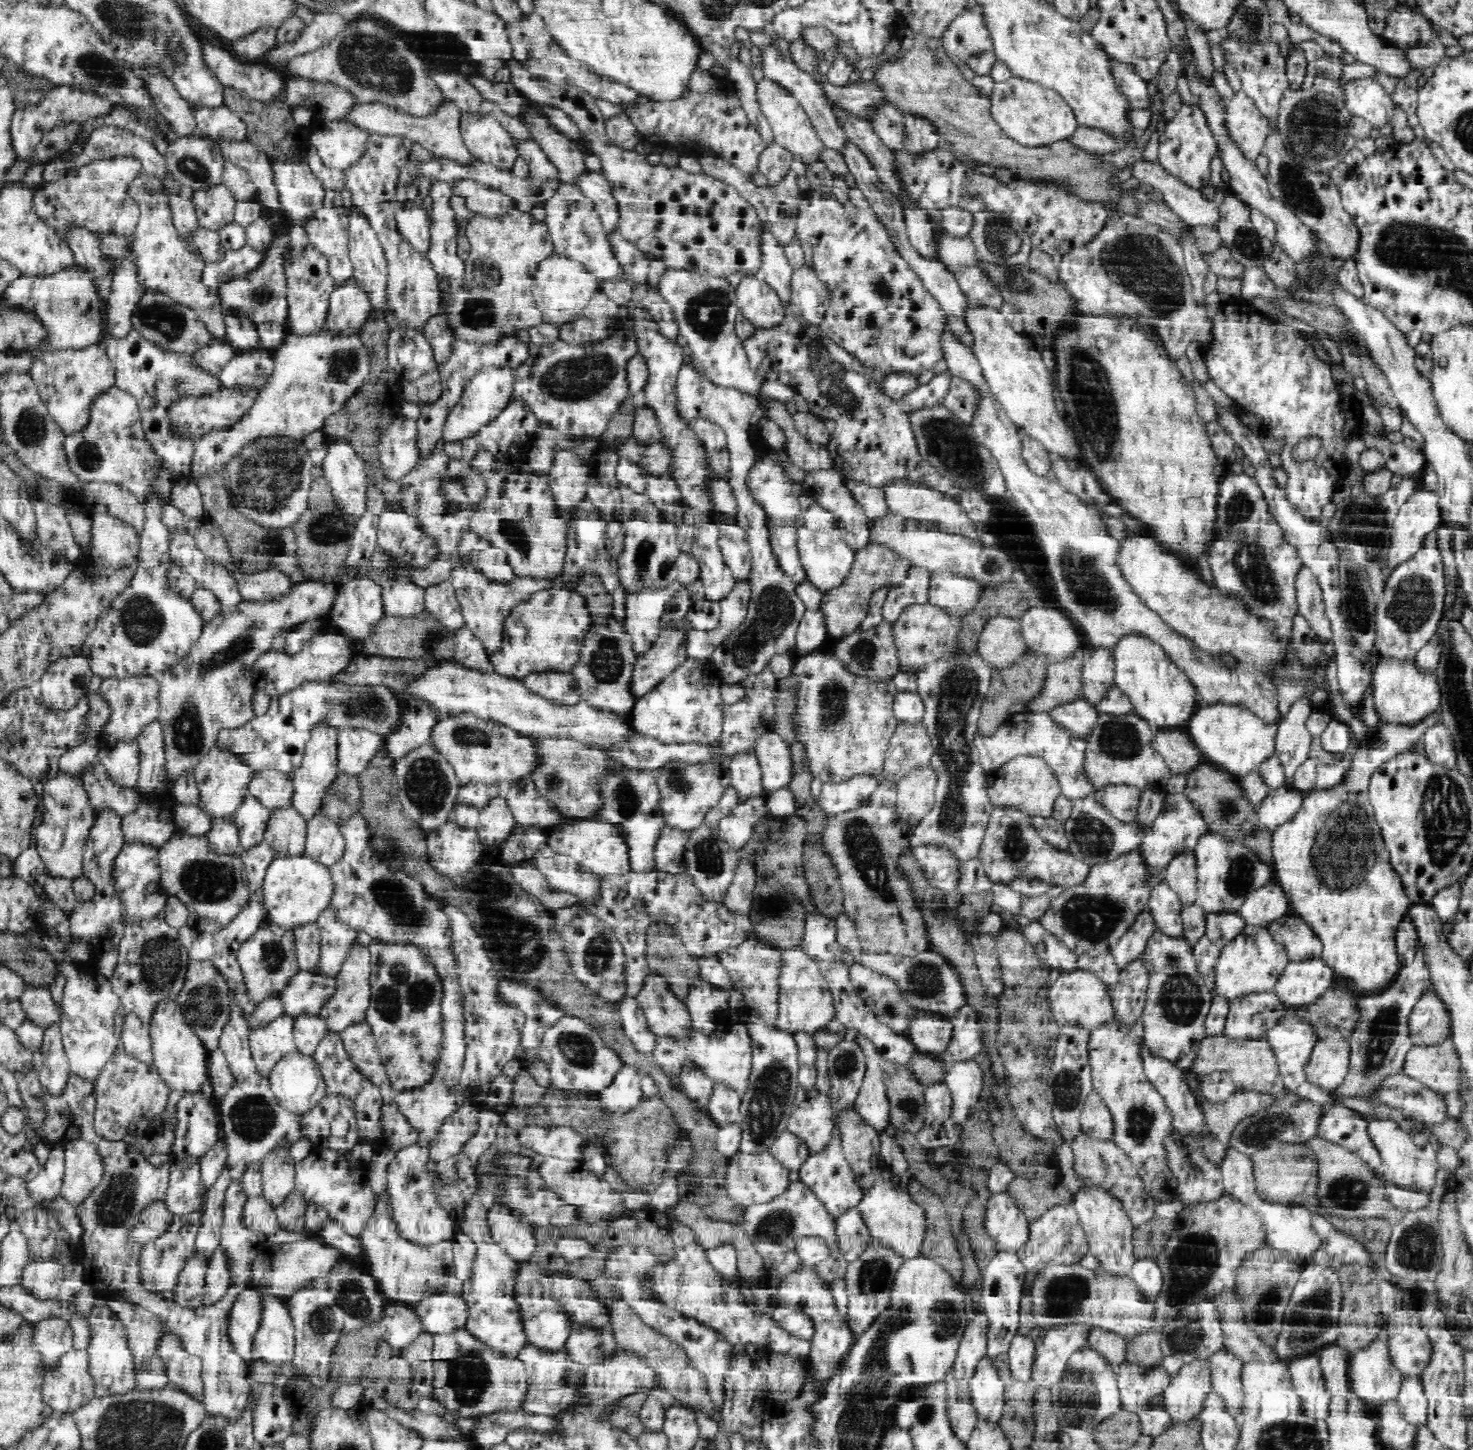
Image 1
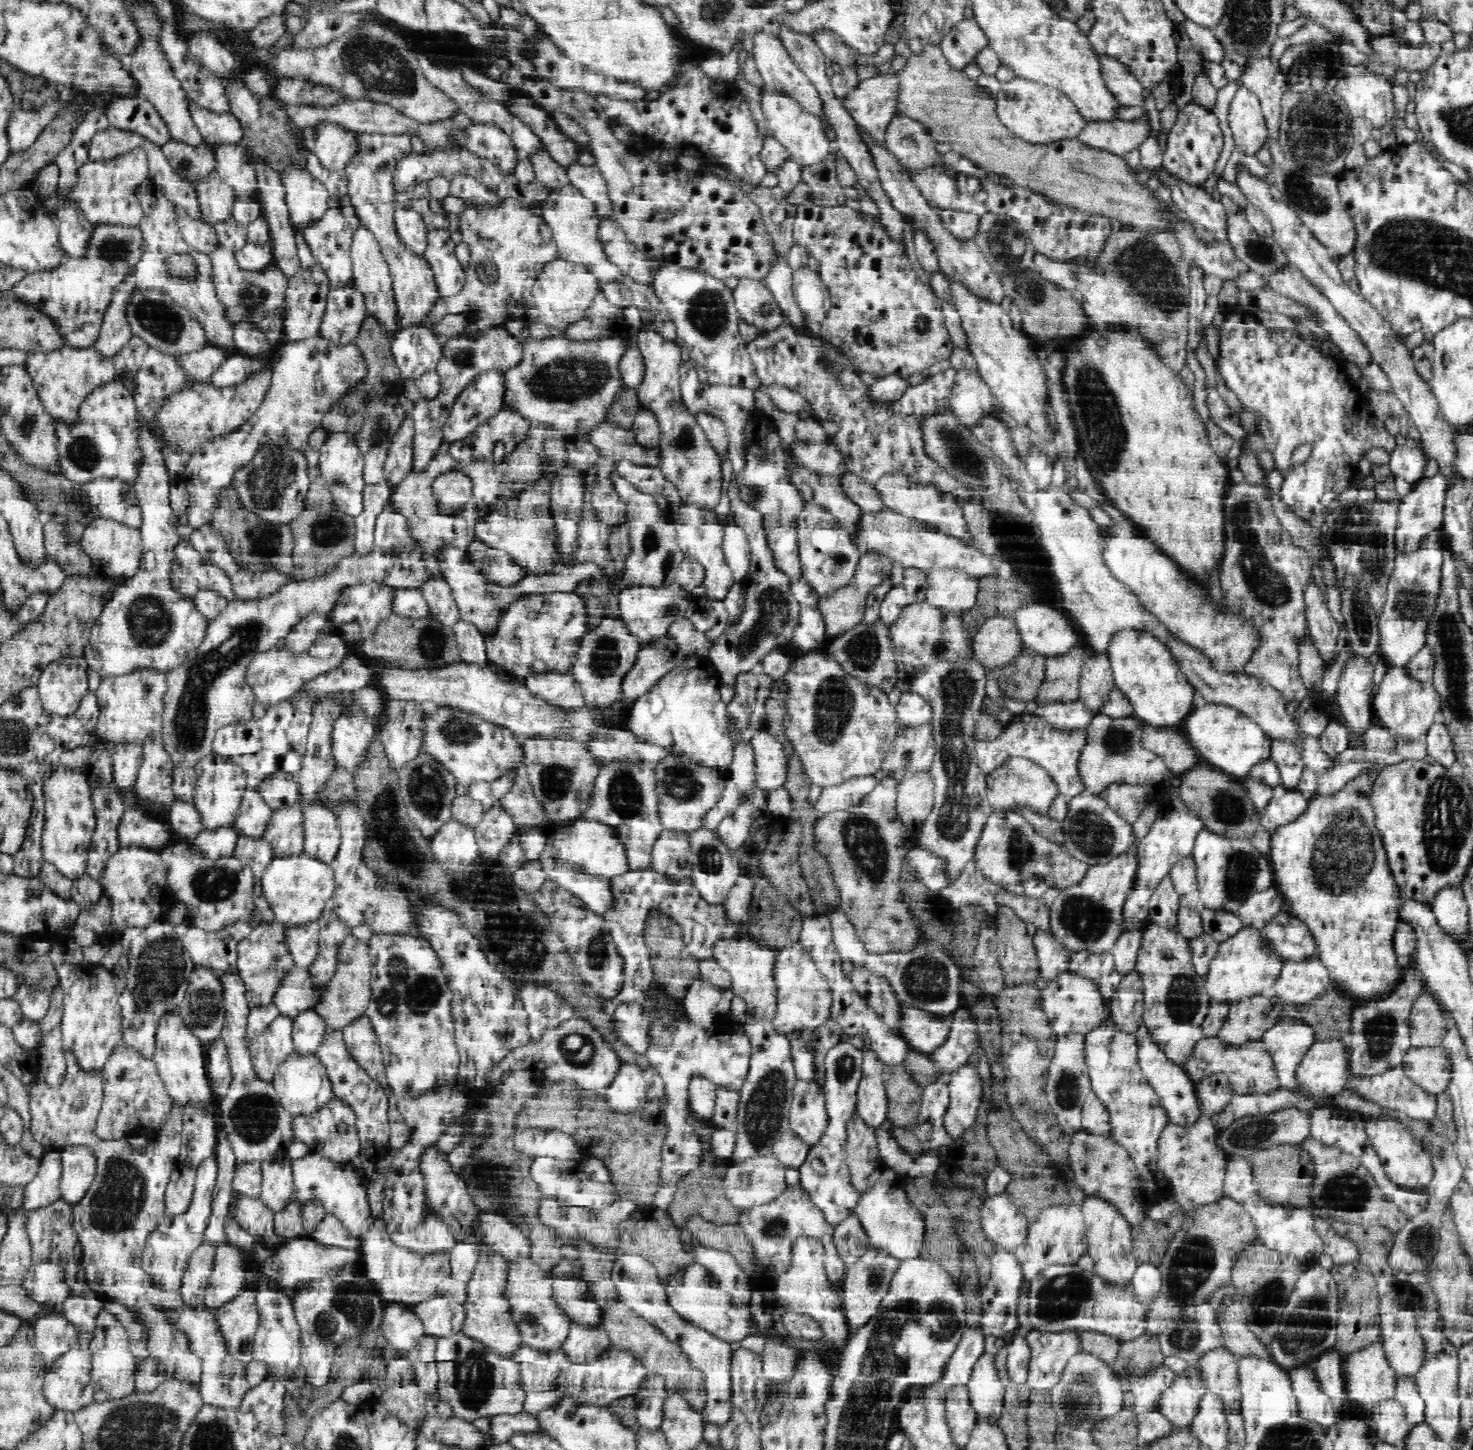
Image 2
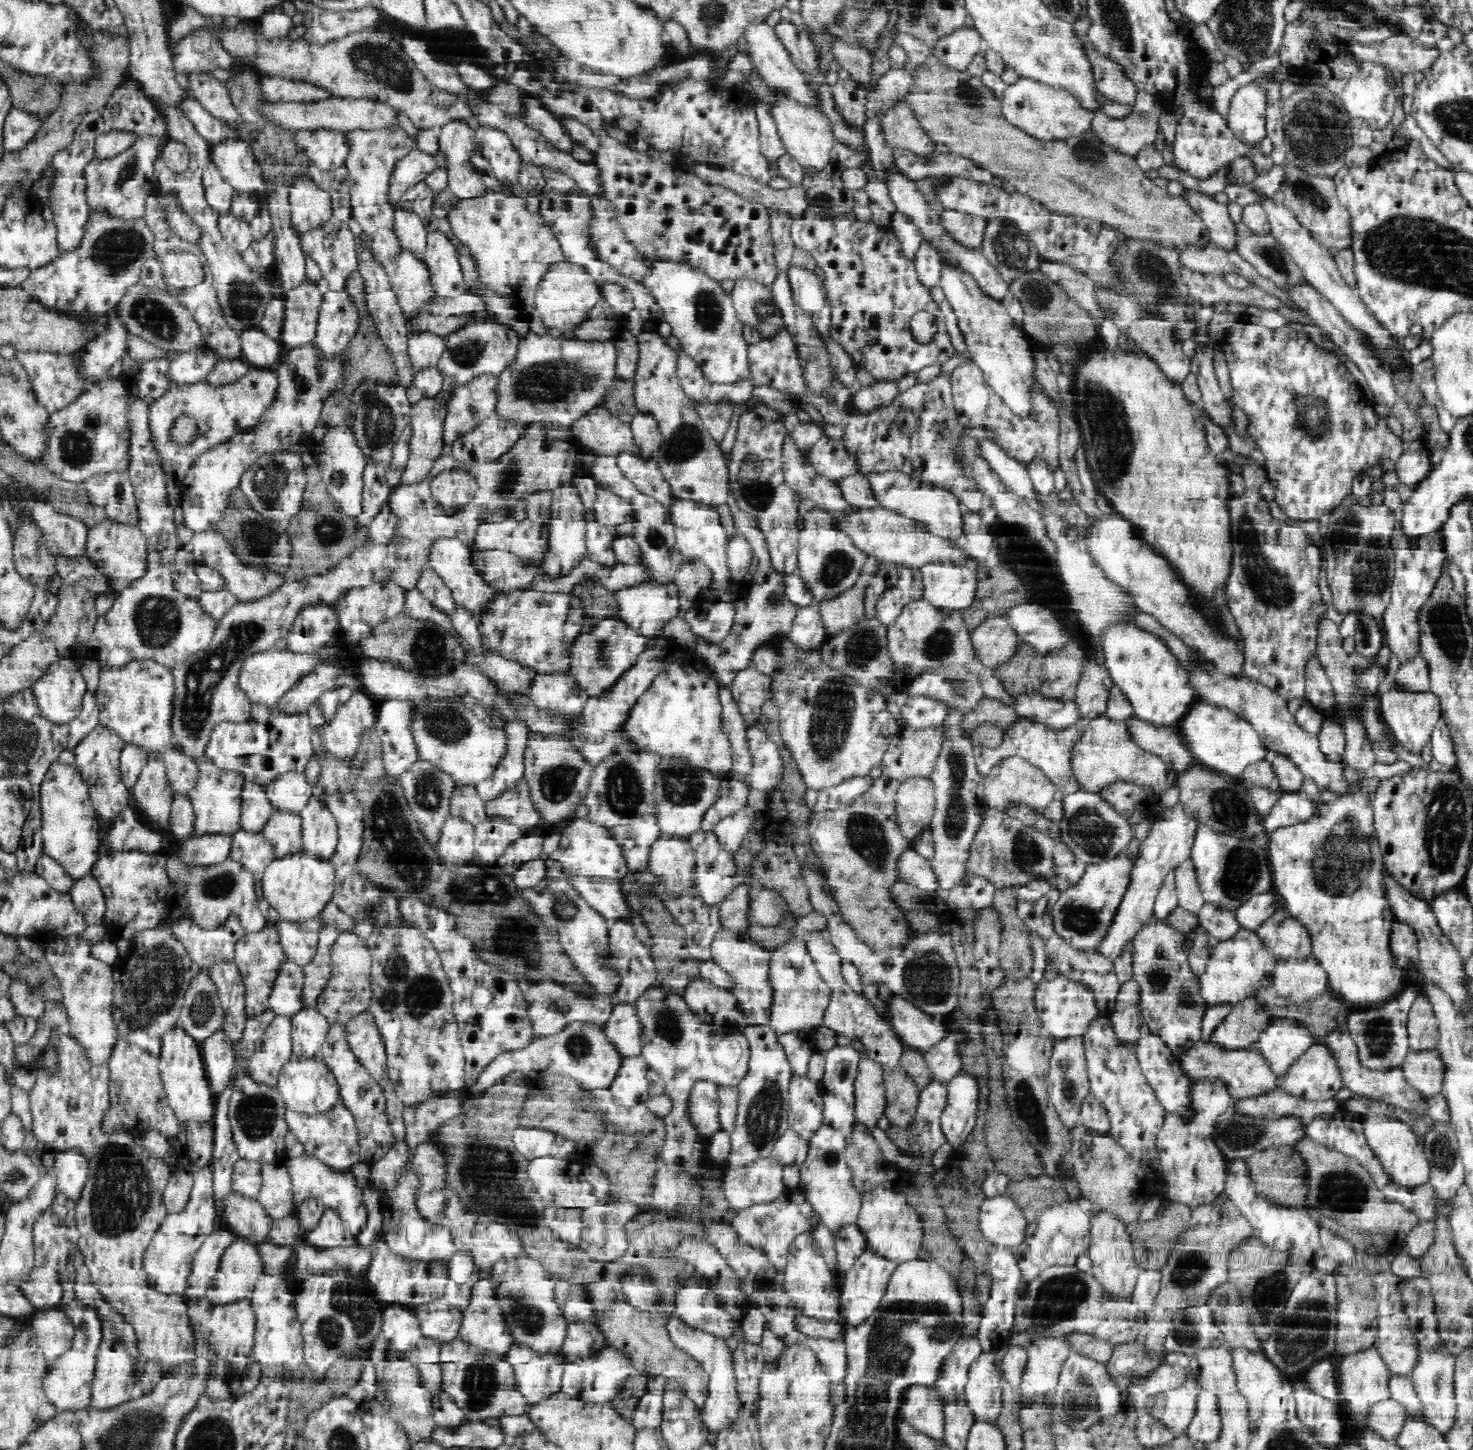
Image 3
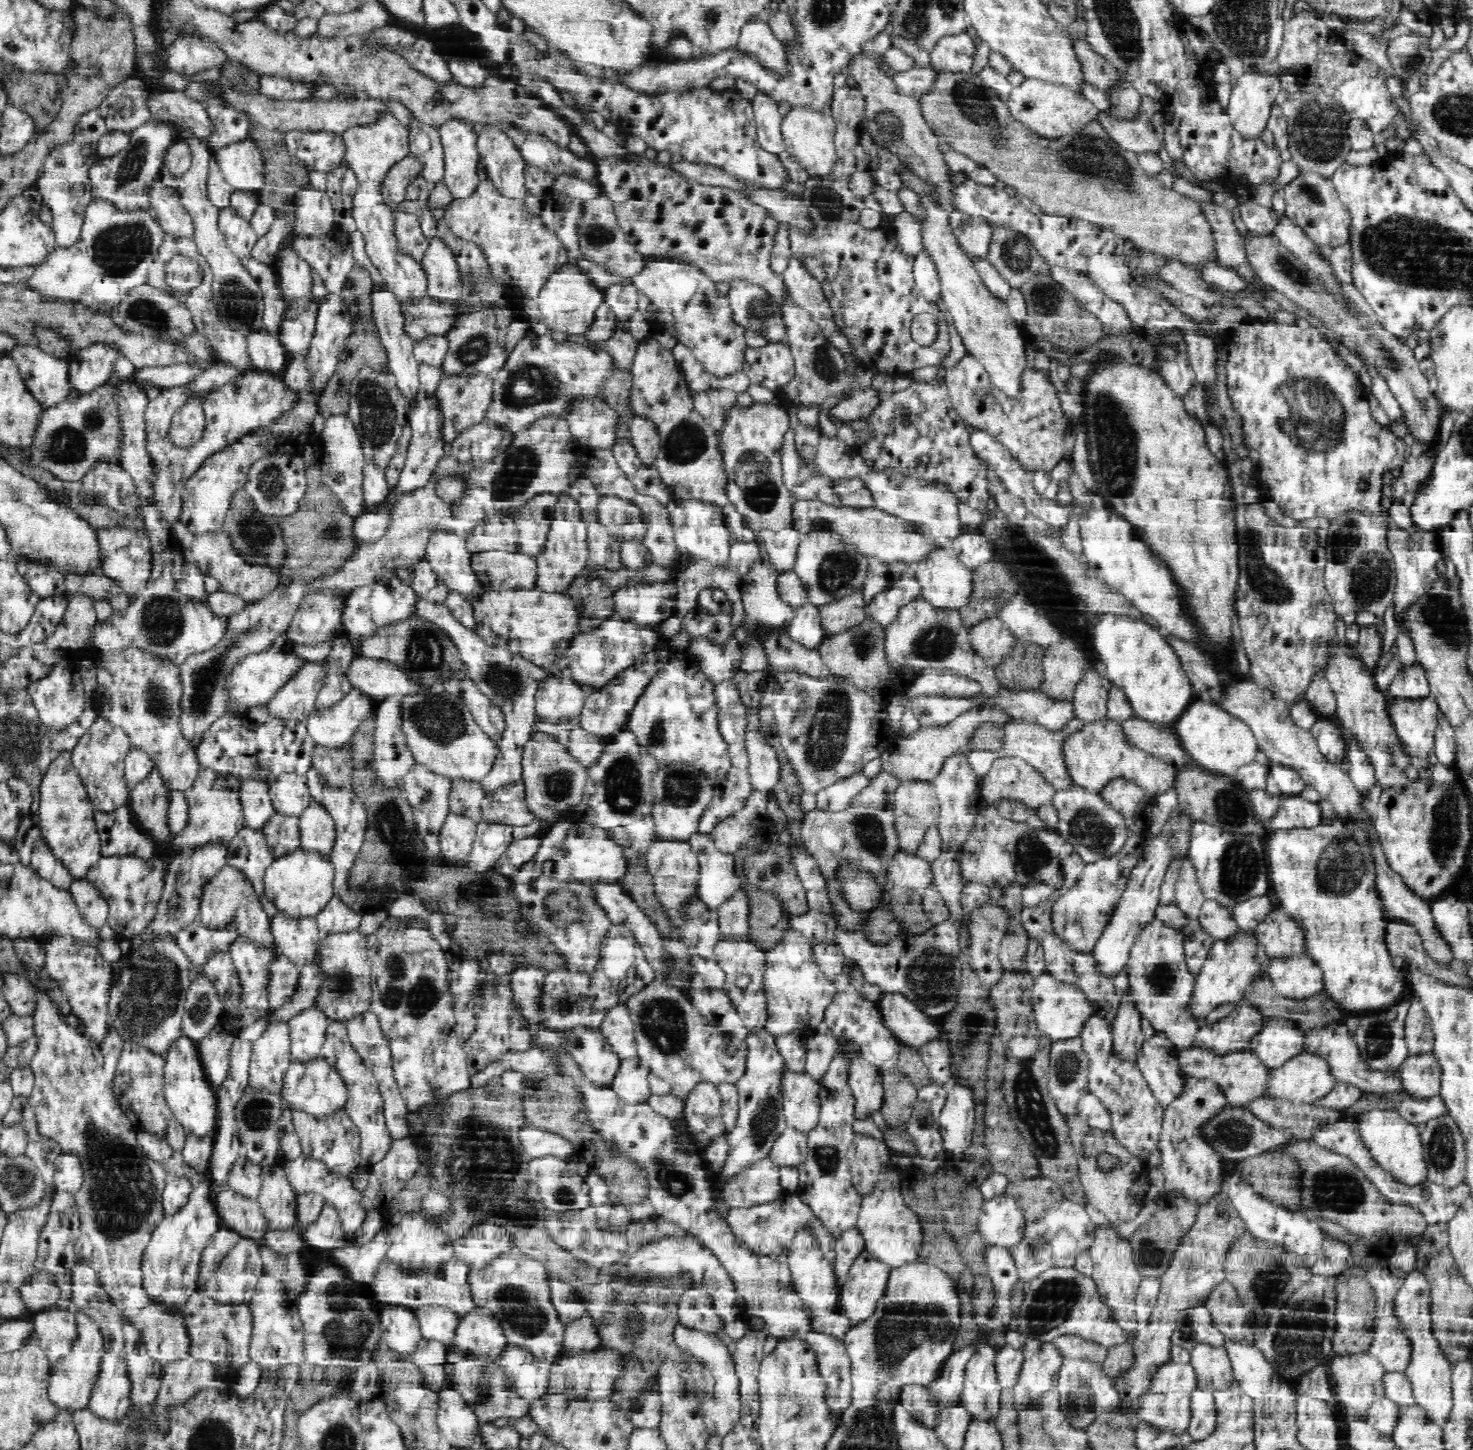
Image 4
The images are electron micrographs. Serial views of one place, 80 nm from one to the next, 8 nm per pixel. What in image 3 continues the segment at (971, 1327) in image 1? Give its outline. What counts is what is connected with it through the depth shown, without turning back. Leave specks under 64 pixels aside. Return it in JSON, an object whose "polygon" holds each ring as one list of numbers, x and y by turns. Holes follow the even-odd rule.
{"polygon":[[962,1338,954,1346,949,1358,944,1362,937,1381,933,1384,940,1400,956,1400,956,1394,965,1390,969,1366,982,1352,974,1338]]}

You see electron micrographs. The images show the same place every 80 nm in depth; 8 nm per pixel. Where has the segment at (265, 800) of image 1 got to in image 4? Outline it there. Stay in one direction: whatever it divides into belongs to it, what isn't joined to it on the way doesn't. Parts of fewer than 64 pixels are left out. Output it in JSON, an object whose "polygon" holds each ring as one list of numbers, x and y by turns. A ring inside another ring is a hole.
{"polygon":[[282,774,268,787,275,813,283,816,299,818,312,802,304,775]]}

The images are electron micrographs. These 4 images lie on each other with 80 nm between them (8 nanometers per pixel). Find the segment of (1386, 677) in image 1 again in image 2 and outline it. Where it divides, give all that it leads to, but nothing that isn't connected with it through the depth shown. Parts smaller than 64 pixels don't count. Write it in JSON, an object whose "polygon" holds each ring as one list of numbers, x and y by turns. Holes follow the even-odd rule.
{"polygon":[[1388,665,1380,682,1380,689,1374,694,1372,712,1381,722,1381,727,1387,728,1396,741,1418,742,1434,725,1436,714,1441,711,1441,698,1433,689,1433,683,1422,684,1412,680,1405,672,1405,666]]}

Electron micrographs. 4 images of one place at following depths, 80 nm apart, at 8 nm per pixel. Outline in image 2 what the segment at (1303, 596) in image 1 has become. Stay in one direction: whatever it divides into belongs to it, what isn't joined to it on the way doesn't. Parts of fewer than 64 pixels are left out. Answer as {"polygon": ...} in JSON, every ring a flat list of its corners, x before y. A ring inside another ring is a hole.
{"polygon":[[1314,577,1304,590,1306,597,1306,617,1310,623,1311,642,1318,649,1322,660,1330,668,1330,662,1336,664,1338,653,1338,634,1341,628,1332,617,1324,599,1324,591,1316,585]]}

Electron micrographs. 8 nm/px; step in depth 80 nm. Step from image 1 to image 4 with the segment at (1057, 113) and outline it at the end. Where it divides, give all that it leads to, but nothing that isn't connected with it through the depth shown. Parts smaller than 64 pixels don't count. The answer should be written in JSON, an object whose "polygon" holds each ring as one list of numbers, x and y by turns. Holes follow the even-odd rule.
{"polygon":[[1027,78,1020,86,1013,87,1012,94,1006,103,1010,107,1012,117,1046,139,1073,134,1091,120,1096,119,1099,114,1098,108,1088,101,1082,92,1064,83,1040,79]]}

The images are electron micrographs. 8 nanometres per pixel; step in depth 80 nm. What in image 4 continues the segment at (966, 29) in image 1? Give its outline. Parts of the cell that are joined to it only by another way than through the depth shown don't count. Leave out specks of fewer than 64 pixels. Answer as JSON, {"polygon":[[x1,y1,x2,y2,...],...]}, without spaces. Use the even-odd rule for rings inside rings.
{"polygon":[[968,33,945,36,930,52,930,64,939,72,970,73,976,44]]}

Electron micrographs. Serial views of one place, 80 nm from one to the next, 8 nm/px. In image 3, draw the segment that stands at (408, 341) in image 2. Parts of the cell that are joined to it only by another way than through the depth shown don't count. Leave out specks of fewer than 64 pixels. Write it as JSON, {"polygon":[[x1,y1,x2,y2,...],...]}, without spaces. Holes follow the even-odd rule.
{"polygon":[[410,331,408,353,416,372,424,367,436,367,446,350,446,340,430,333,416,334]]}

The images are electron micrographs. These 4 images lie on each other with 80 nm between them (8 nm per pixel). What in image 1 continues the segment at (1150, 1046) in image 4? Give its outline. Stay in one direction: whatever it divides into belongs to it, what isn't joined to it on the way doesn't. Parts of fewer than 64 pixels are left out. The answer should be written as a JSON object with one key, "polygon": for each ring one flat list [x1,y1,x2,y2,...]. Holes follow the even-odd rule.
{"polygon":[[1143,1039,1141,1040,1141,1057,1144,1074,1154,1085,1154,1088,1163,1098,1168,1110,1171,1112,1171,1125,1177,1128,1180,1133,1192,1133,1192,1135,1200,1137,1200,1141,1202,1141,1202,1145,1204,1145,1204,1155,1206,1155,1210,1161,1222,1162,1228,1149,1227,1145,1216,1139,1210,1131,1206,1129,1204,1113,1202,1113,1202,1108,1198,1106,1198,1099,1196,1095,1194,1095,1188,1079,1186,1079,1187,1071,1178,1068,1173,1062,1170,1062,1170,1060,1152,1053,1152,1049,1146,1047]]}

